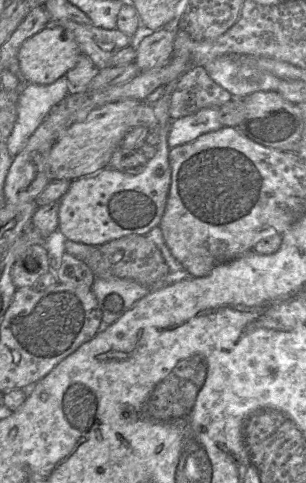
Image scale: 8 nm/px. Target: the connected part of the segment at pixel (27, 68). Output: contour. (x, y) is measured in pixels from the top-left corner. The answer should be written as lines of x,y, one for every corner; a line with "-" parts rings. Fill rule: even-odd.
51,23
21,45
18,51
19,68
27,83
48,85
66,75
80,55
79,46
72,36
61,26

